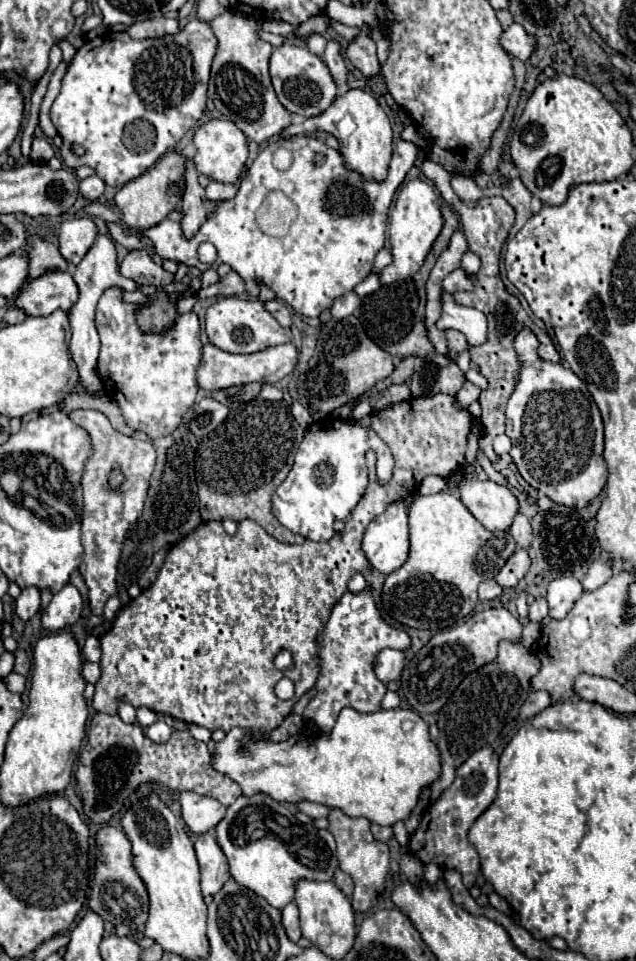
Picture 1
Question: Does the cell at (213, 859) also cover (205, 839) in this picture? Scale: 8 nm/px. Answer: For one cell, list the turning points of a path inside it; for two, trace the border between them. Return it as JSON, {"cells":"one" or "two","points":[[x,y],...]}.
{"cells":"one","points":[[210,848]]}

